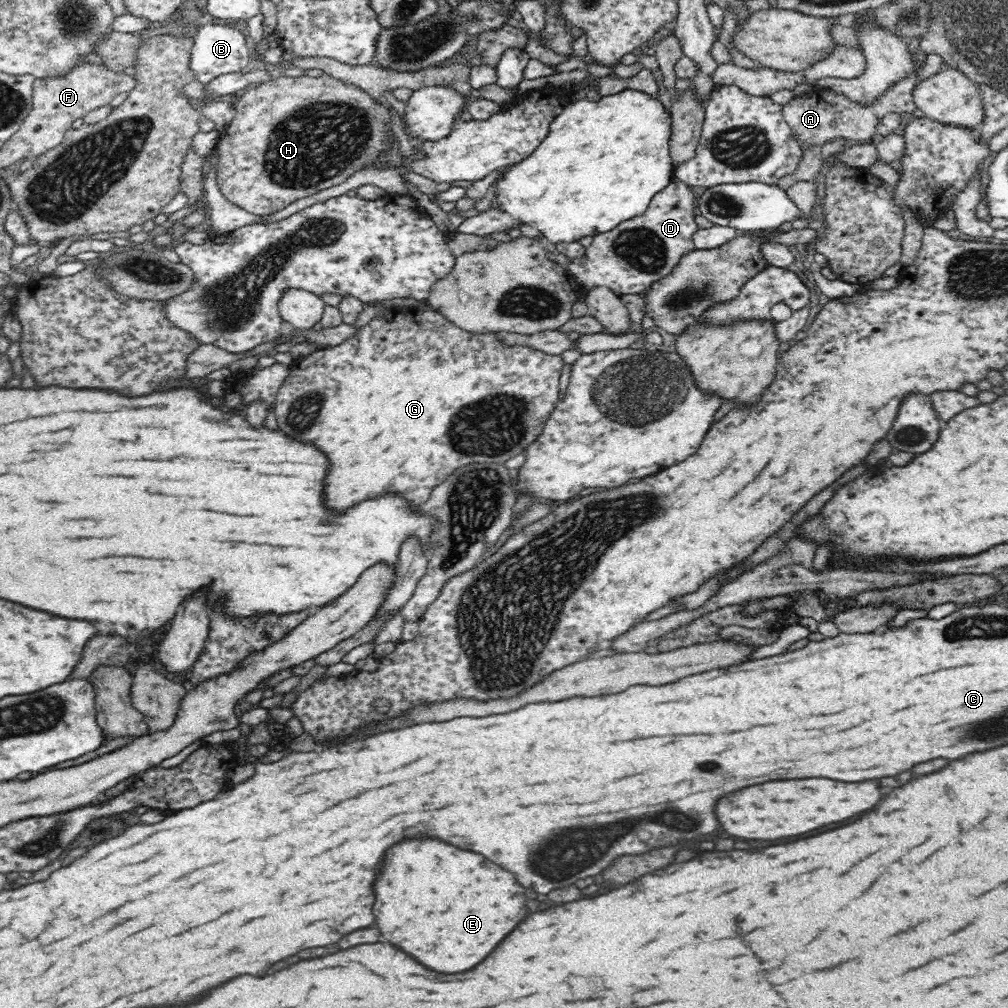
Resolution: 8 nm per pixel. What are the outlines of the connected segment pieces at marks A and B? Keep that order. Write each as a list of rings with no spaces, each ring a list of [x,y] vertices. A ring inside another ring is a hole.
[[[909,36],[905,45],[911,62],[914,62],[914,70],[910,74],[904,75],[901,79],[895,80],[893,85],[884,89],[884,92],[869,103],[862,103],[850,97],[842,91],[834,91],[828,88],[814,88],[813,92],[807,95],[794,95],[786,104],[781,106],[782,118],[793,132],[793,138],[801,148],[807,149],[812,146],[826,146],[830,142],[844,140],[865,141],[876,134],[876,123],[888,112],[914,112],[917,110],[911,92],[913,86],[918,82],[918,76],[923,71],[926,64],[926,51],[920,47],[921,38]]]
[[[209,23],[198,28],[198,34],[193,38],[193,45],[188,57],[188,71],[192,73],[193,78],[202,82],[202,84],[220,76],[232,72],[243,71],[252,66],[253,53],[248,44],[244,29],[236,29]]]

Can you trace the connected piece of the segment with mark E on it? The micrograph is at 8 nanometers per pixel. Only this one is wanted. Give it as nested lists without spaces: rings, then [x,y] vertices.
[[[430,836],[406,838],[386,850],[380,872],[374,880],[374,896],[374,916],[380,936],[412,954],[428,968],[448,974],[470,970],[482,962],[496,948],[496,944],[528,914],[524,888],[510,872],[502,870],[498,864],[492,868],[492,862],[476,852],[456,848],[454,844],[446,844],[444,840]]]

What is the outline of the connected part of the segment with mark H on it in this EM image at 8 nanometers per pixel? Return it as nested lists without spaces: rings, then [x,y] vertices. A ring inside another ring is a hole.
[[[283,75],[246,88],[234,104],[236,112],[232,124],[221,133],[215,148],[218,153],[216,181],[220,192],[243,211],[269,215],[298,198],[306,198],[318,190],[344,182],[364,164],[376,159],[378,151],[384,148],[382,130],[385,122],[390,125],[389,106],[384,98],[378,105],[362,89],[330,75],[321,78]]]

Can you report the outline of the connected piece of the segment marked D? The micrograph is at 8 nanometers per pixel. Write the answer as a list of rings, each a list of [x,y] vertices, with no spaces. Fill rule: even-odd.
[[[675,179],[650,199],[646,210],[633,219],[622,221],[609,231],[592,235],[592,242],[577,257],[568,257],[567,272],[585,290],[606,286],[615,294],[642,294],[650,284],[662,280],[685,252],[696,249],[692,240],[698,226],[694,223],[697,193]]]

